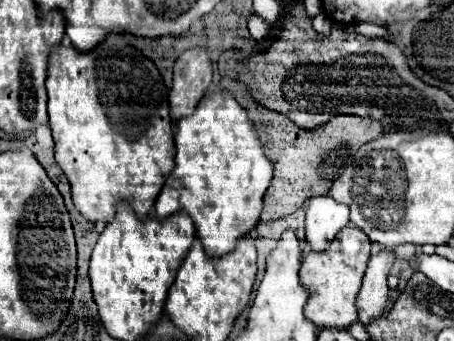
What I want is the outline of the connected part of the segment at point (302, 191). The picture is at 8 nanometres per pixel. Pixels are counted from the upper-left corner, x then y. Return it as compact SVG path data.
M221 77L221 87L229 89L235 95L235 99L249 109L249 117L255 123L259 139L265 147L265 155L273 161L273 167L275 167L273 181L269 185L269 191L263 197L261 221L285 217L297 211L309 197L325 195L331 189L333 179L337 179L343 173L343 169L351 163L359 147L377 139L383 133L383 127L379 121L371 117L357 117L357 115L337 115L325 125L319 125L311 131L301 131L295 123L291 123L283 115L277 115L271 109L261 107L241 81L235 81L231 77Z

